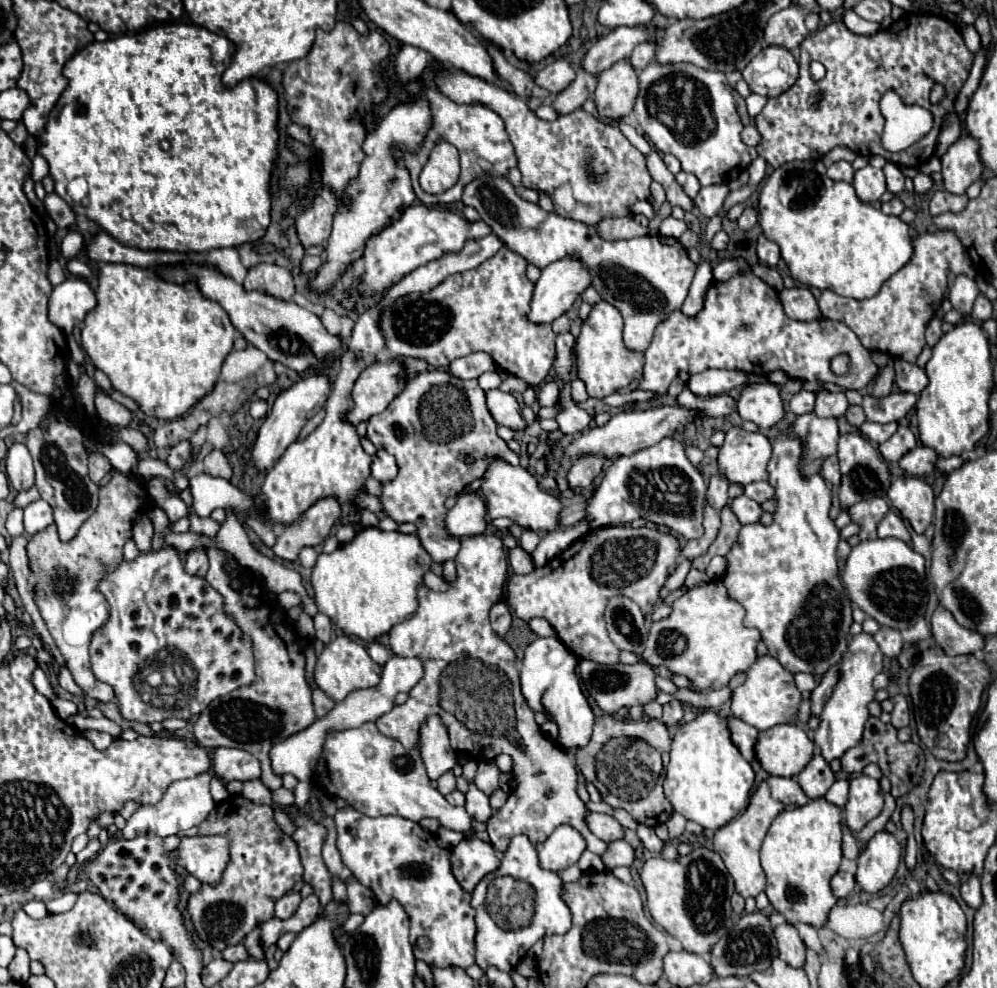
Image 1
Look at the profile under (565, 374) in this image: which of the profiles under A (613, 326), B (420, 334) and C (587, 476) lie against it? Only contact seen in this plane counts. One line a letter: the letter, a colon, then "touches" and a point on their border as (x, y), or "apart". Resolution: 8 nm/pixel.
A: touches (574, 357)
B: touches (554, 349)
C: apart

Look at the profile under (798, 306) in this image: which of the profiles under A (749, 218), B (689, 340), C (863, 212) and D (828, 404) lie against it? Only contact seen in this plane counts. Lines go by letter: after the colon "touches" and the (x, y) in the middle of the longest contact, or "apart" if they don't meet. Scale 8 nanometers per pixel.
A: apart
B: touches (789, 316)
C: touches (806, 285)
D: apart

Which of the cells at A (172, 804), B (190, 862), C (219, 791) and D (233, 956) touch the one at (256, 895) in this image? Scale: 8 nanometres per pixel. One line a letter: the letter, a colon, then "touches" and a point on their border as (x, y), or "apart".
A: touches (197, 824)
B: touches (228, 851)
C: touches (225, 799)
D: touches (230, 946)

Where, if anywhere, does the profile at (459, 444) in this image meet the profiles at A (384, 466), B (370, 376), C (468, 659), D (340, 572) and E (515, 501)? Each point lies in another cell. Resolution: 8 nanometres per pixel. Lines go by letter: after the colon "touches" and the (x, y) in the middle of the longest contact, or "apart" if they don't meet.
A: touches (395, 462)
B: touches (389, 402)
C: touches (458, 550)
D: touches (424, 548)
E: touches (501, 458)

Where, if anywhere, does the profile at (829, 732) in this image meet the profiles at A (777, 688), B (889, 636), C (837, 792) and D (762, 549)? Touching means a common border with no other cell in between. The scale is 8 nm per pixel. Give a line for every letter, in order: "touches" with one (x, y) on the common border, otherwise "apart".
A: apart
B: touches (878, 646)
C: apart
D: touches (845, 650)

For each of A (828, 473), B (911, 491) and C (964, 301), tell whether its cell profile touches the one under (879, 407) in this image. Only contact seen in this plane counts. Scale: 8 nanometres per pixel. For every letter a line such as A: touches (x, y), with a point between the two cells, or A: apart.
A: apart
B: apart
C: apart

